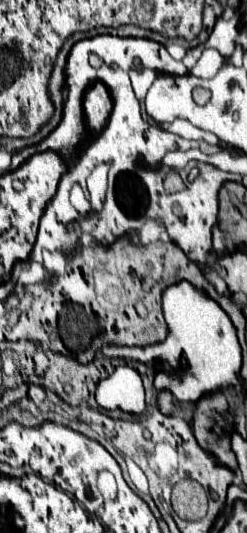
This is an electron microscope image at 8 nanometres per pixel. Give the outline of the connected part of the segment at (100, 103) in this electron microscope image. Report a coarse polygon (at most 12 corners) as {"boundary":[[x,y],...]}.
{"boundary":[[95,84],[85,94],[89,128],[99,132],[107,124],[111,98]]}

